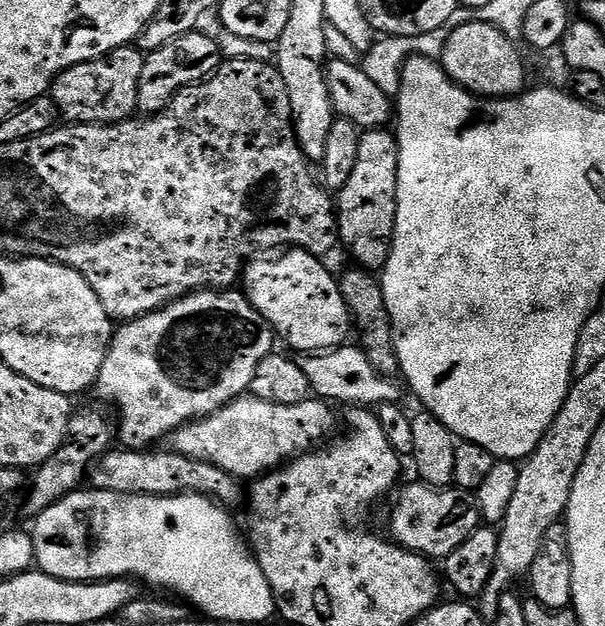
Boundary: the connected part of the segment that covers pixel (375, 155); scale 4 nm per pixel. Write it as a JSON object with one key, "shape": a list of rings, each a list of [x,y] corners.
{"shape":[[[369,129],[359,141],[359,158],[347,185],[335,195],[337,234],[340,246],[349,250],[358,268],[370,273],[384,271],[393,248],[393,230],[397,220],[399,185],[399,145],[389,129]]]}

